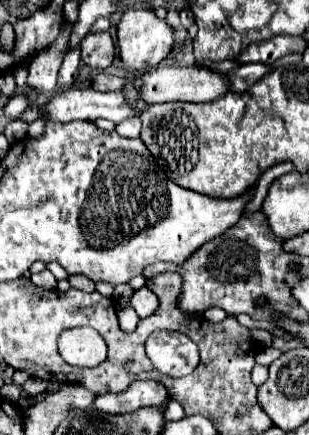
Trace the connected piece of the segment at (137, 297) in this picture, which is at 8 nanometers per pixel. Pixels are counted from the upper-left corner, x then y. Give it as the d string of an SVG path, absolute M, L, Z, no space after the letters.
M144 286L132 294L130 306L136 310L136 314L140 318L146 318L146 316L150 316L150 312L154 312L158 308L158 298L156 298L156 294L148 292Z

